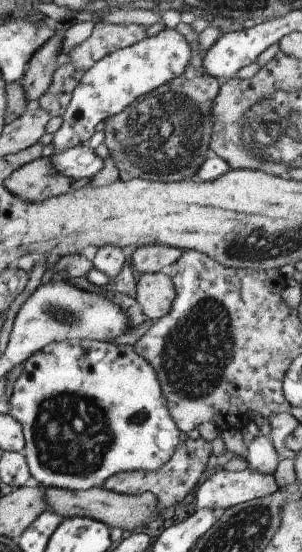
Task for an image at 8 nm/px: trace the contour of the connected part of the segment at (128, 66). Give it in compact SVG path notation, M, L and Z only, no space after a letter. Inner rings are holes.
M164 28L157 35L141 39L138 43L119 49L110 55L104 56L100 61L92 64L92 67L86 71L83 78L77 83L69 101L68 107L63 115L63 122L60 128L53 134L52 147L53 154L59 154L67 149L76 146L87 145L88 139L96 133L96 125L100 121L106 121L118 115L123 109L130 106L140 96L148 95L151 91L158 89L165 83L172 81L174 78L180 77L192 57L192 48L187 39L176 29Z

